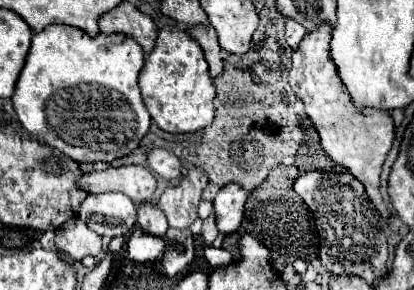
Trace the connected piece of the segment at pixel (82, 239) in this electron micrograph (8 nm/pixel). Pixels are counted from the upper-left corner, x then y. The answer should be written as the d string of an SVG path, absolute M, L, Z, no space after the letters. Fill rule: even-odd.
M71 218L55 230L55 244L75 260L81 260L87 254L99 256L101 252L101 236L79 218Z

